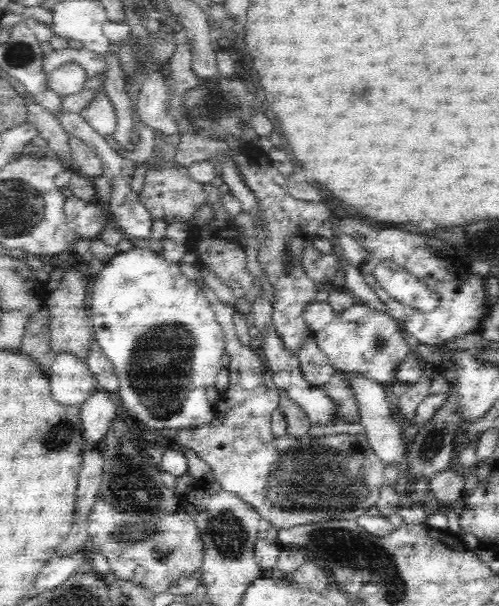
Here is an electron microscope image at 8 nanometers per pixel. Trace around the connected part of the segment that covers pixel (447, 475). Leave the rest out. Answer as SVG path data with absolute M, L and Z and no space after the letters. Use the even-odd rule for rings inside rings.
M452 469L435 472L429 476L428 490L436 506L448 506L464 496L464 476Z

